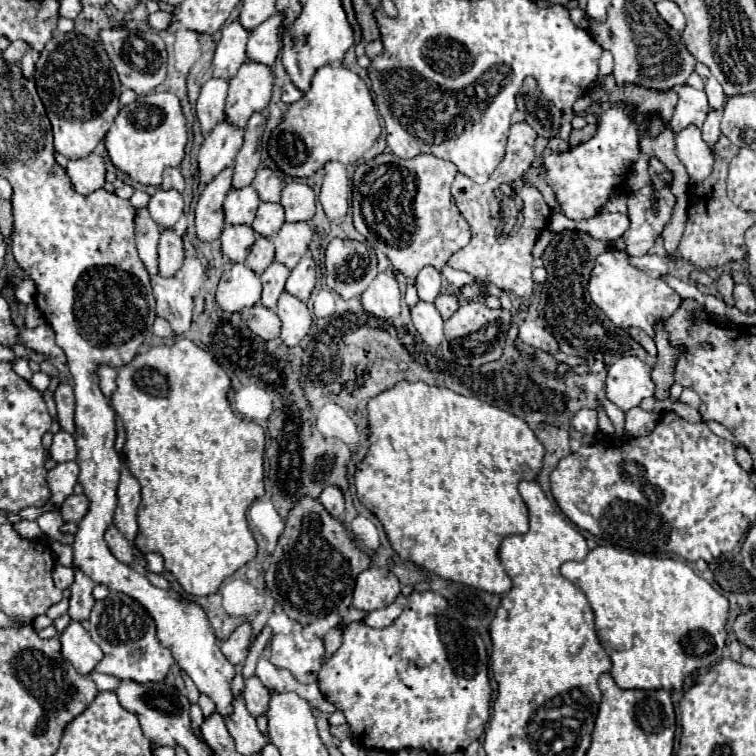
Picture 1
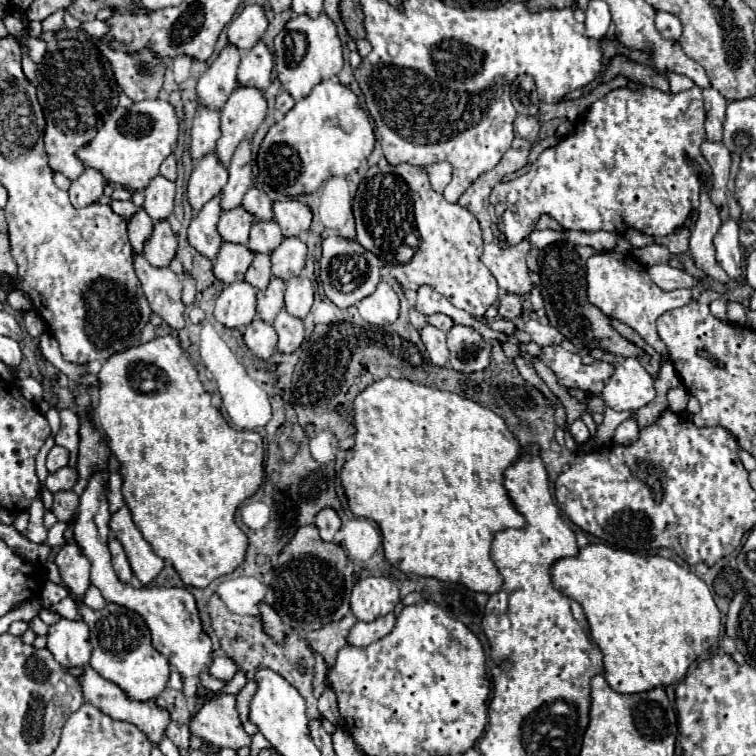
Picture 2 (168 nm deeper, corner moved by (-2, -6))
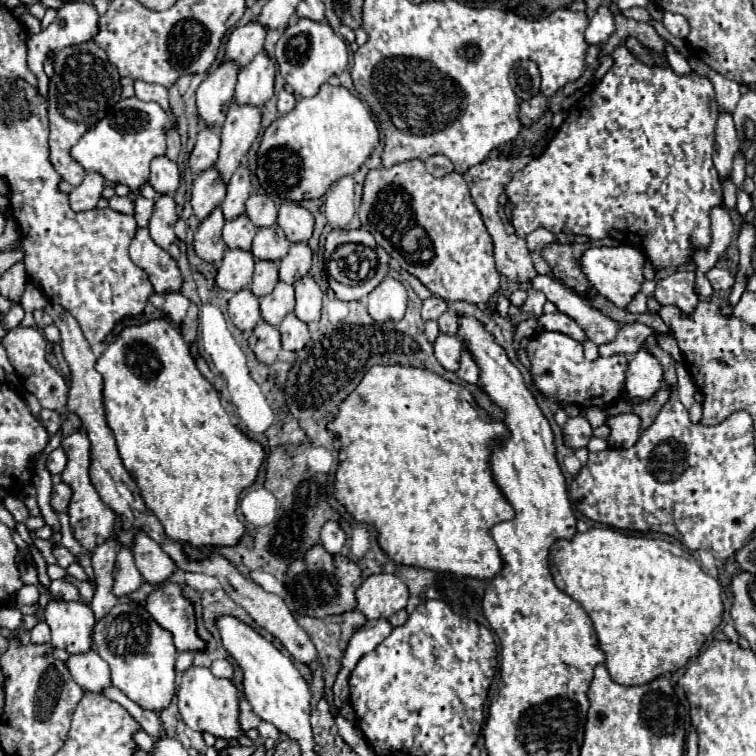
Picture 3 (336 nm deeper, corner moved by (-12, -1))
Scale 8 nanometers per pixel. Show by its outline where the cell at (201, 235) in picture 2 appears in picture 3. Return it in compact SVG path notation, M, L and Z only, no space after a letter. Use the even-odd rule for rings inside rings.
M216 207L198 227L194 233L194 249L200 259L210 261L214 265L220 265L226 245L222 239L222 227L224 227L224 213L220 207Z

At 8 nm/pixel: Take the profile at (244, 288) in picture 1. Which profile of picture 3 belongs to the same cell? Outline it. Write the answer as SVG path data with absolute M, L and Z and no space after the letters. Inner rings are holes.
M240 289L228 301L228 313L232 323L240 331L252 331L256 323L262 319L258 297L250 289Z

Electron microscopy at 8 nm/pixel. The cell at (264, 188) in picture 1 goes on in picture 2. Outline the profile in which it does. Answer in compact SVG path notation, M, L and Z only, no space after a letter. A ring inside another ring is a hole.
M250 188L244 194L242 208L254 216L254 220L270 220L272 218L272 202L270 198L256 188Z

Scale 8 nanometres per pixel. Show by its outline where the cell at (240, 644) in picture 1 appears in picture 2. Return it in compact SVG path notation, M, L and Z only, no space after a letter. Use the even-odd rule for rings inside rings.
M216 656L208 672L210 672L214 678L218 678L218 680L226 680L226 682L228 682L228 680L232 680L232 676L236 674L236 666L234 666L234 662L230 662L230 658L226 658L226 656Z

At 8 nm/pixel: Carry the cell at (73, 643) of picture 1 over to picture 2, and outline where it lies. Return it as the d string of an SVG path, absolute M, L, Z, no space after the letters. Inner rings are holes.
M60 618L48 630L46 648L62 666L84 666L90 660L88 626L84 620Z

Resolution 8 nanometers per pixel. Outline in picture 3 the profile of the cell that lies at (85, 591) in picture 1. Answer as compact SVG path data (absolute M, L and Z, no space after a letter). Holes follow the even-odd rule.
M58 547L58 549L54 549L54 557L58 559L58 563L62 563L64 567L68 567L68 565L72 565L72 563L78 563L78 559L76 559L76 555L72 555L66 547Z

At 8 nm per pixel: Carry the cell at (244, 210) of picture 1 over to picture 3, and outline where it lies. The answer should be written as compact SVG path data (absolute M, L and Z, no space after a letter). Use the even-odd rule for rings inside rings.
M242 213L240 217L226 221L224 229L222 229L222 239L226 241L228 247L232 249L250 249L252 247L252 239L256 235L256 225L252 225L252 221L248 219L246 213Z

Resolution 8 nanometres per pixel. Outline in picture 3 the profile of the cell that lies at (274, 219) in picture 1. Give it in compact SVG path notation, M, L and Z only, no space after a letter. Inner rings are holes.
M278 225L258 229L252 243L252 255L256 259L278 261L288 253L288 249L290 249L290 241L284 237L284 231Z

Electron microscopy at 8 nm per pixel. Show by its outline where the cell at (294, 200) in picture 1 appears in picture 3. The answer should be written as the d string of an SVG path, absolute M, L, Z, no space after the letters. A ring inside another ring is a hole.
M284 201L278 211L278 225L284 229L290 243L308 241L314 229L314 215L296 201Z

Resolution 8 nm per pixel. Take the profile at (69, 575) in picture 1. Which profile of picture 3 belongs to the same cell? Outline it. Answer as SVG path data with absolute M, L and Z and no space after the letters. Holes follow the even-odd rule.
M52 581L50 593L54 599L62 599L62 601L78 601L80 599L78 589L68 581Z

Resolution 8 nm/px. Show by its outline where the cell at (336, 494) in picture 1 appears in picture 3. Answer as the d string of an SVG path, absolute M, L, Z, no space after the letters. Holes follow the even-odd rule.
M328 521L322 529L322 535L320 535L320 543L324 545L324 549L332 555L338 555L344 547L344 541L346 541L346 533L342 529L342 525L338 521Z

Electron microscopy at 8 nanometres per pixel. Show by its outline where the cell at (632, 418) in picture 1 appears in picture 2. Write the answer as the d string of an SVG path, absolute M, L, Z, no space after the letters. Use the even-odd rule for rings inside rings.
M634 418L624 420L624 422L616 428L614 440L616 440L616 444L620 444L620 446L628 446L628 444L632 444L632 442L638 440L638 424L634 422Z

